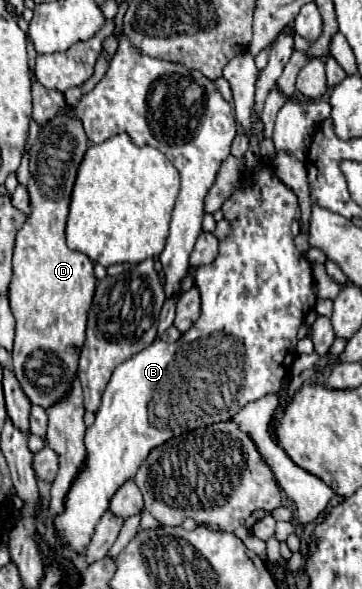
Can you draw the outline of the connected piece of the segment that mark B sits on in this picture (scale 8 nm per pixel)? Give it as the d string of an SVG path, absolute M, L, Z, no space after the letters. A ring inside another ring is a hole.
M259 163L251 169L247 187L239 185L237 191L225 201L223 215L231 223L231 233L219 241L217 259L211 265L201 265L195 273L195 285L201 293L201 317L197 323L175 343L155 339L147 349L121 363L107 383L97 419L85 433L87 461L67 491L63 511L53 519L55 555L63 549L75 555L83 555L87 551L93 529L101 515L109 509L111 497L125 481L135 477L139 465L147 459L153 447L185 431L233 419L235 413L247 403L279 391L283 377L297 357L295 345L299 327L317 301L311 263L293 245L289 227L291 221L299 217L297 197L275 177L267 163Z

